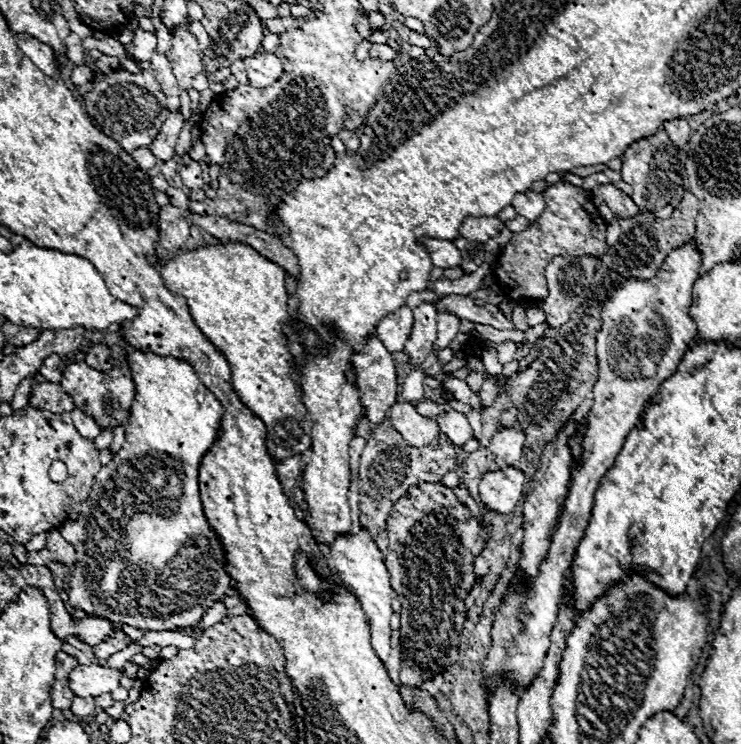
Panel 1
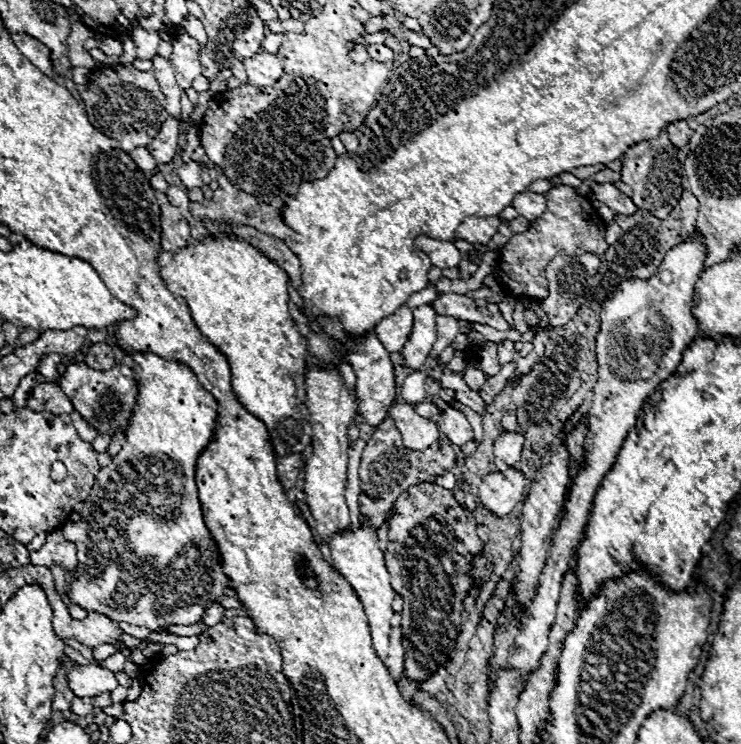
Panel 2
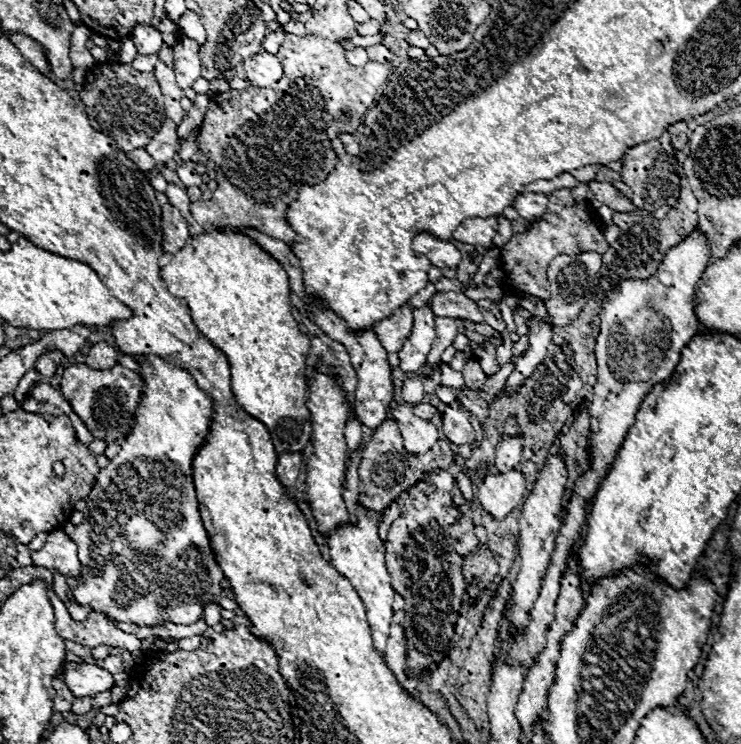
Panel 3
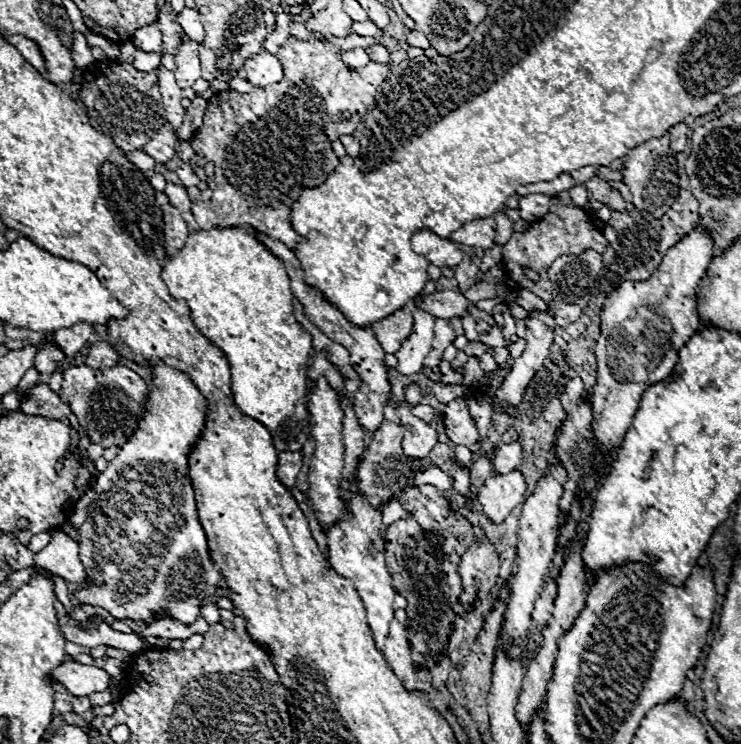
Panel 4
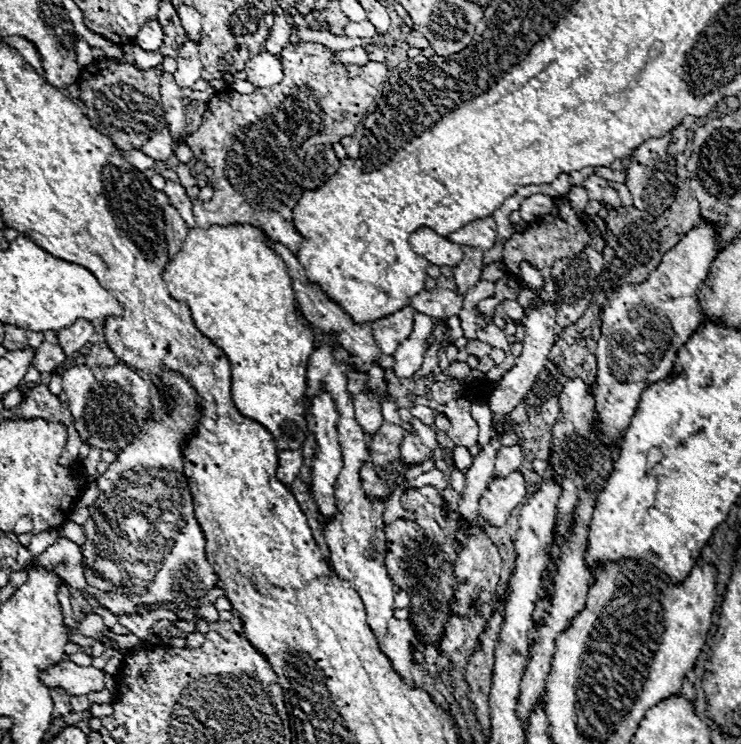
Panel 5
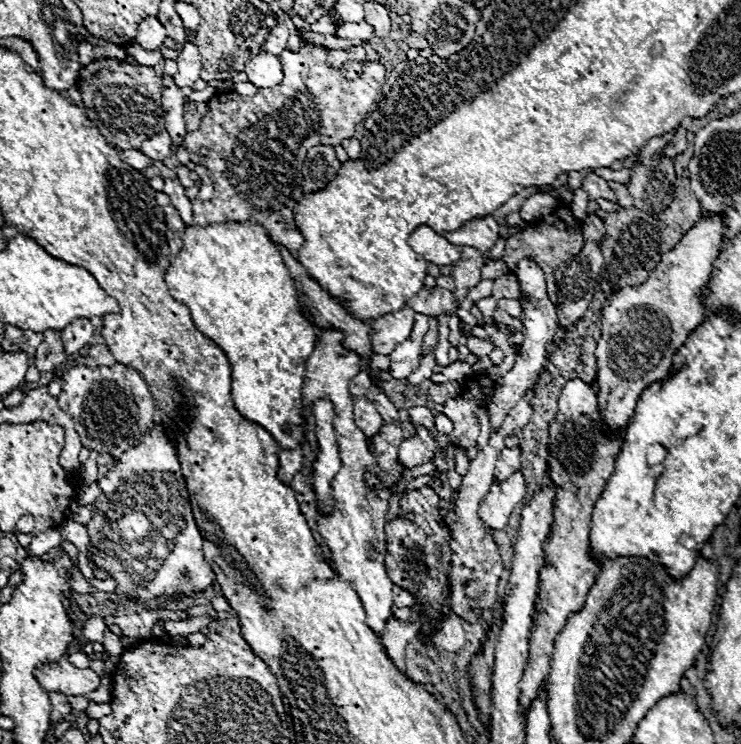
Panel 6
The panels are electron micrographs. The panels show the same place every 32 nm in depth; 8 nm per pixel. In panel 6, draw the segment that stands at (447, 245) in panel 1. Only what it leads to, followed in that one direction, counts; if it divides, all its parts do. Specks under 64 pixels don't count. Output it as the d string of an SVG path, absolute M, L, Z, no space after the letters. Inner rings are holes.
M430 226L416 228L410 234L408 244L414 248L414 252L424 256L424 260L436 266L452 266L460 260L460 248L450 244L444 236L434 232Z

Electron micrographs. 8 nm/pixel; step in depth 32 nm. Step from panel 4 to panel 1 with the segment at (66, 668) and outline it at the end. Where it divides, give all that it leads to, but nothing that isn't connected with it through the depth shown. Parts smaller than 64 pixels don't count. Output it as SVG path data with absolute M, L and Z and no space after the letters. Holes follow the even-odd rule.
M78 664L70 672L70 688L76 696L86 698L86 696L100 696L100 694L110 694L116 688L120 688L120 676L124 670L100 666L100 664Z

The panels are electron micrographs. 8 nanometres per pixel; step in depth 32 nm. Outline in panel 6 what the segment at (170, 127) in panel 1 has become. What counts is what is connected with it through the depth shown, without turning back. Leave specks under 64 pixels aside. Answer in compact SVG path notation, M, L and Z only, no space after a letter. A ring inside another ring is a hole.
M162 130L160 134L152 136L150 140L142 142L142 146L138 148L142 154L146 154L148 158L152 160L160 160L164 162L166 158L170 158L174 154L174 144L172 144L172 138L166 130Z

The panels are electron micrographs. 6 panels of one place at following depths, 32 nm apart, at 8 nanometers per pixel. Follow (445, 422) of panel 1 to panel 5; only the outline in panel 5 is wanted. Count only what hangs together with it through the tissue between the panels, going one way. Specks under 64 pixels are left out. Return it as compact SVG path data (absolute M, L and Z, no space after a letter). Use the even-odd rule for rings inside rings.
M466 396L448 402L446 406L442 406L440 412L450 422L450 430L446 434L450 436L450 440L456 446L470 448L470 446L478 444L478 424L470 416L470 400Z

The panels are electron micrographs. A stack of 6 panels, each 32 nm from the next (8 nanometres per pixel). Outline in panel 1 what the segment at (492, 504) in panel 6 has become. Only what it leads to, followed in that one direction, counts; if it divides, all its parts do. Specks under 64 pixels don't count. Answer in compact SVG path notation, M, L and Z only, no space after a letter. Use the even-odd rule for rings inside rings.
M514 466L504 470L490 470L480 480L480 498L482 502L502 514L508 514L518 504L520 496L526 490L526 476Z

